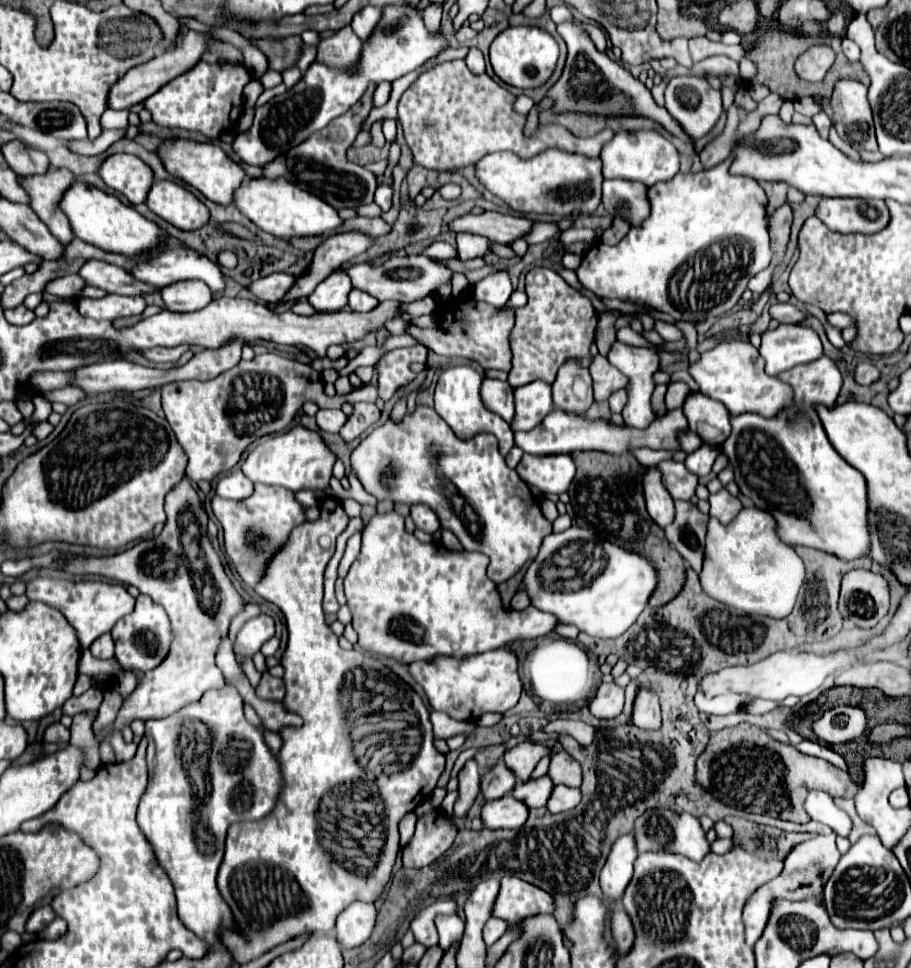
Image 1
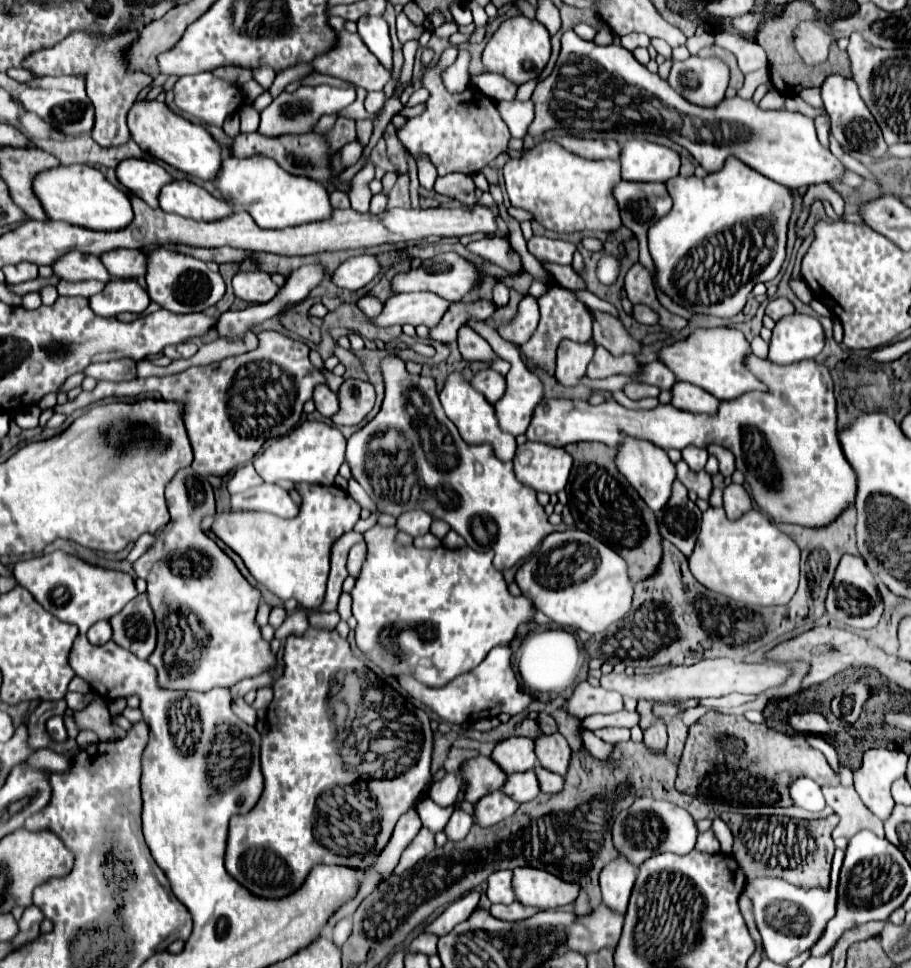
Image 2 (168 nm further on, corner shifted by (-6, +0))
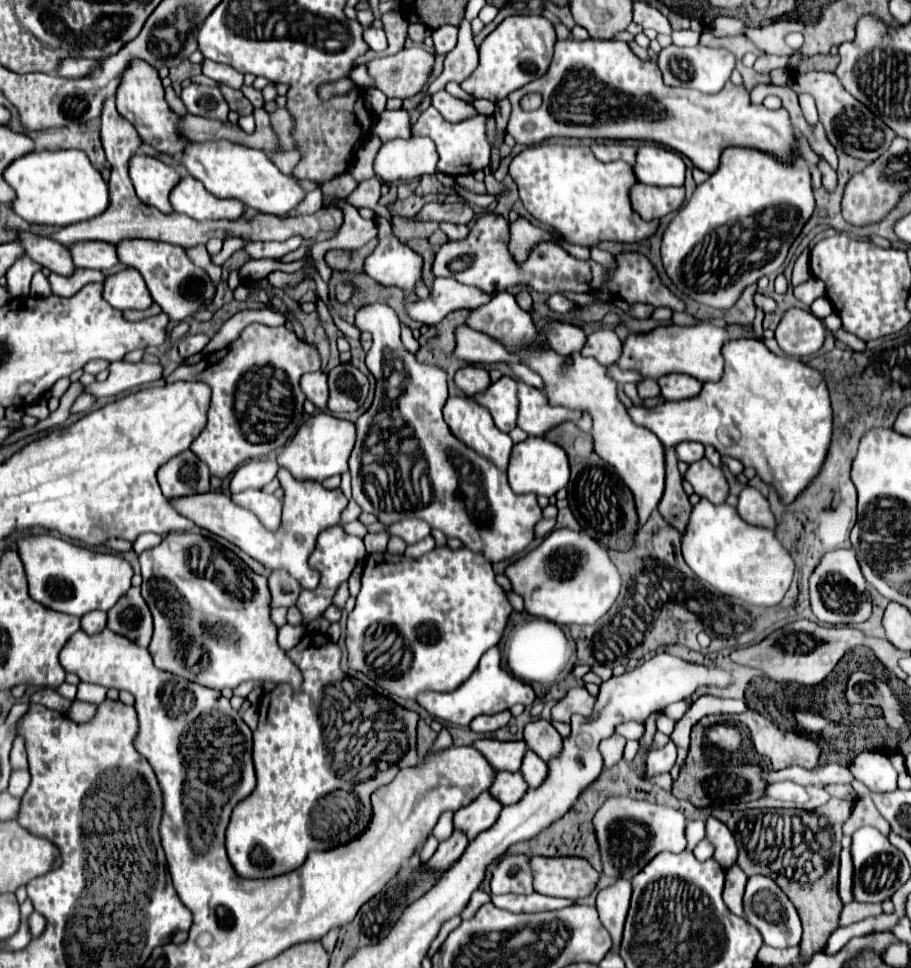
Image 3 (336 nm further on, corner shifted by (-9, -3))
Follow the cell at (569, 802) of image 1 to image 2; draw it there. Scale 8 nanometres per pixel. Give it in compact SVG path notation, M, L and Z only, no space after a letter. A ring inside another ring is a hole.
M535 766L535 774L541 786L541 792L559 792L563 788L563 778L559 774L553 774L545 770L543 766Z

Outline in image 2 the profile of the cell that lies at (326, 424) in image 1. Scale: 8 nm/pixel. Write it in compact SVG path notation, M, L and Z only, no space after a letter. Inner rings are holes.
M321 384L321 386L317 386L317 390L313 390L313 402L315 402L317 410L327 418L331 418L339 410L337 394L327 384Z

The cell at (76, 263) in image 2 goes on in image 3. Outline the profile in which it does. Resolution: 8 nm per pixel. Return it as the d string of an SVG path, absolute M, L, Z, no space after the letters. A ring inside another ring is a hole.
M22 233L20 235L24 249L28 249L28 257L40 263L42 267L48 267L52 273L70 277L76 271L76 265L72 261L72 255L62 245L56 245L56 241L48 241L46 237Z

